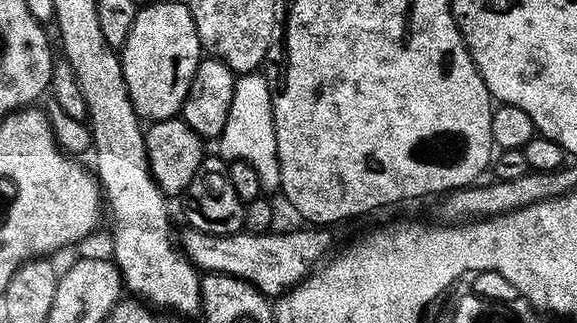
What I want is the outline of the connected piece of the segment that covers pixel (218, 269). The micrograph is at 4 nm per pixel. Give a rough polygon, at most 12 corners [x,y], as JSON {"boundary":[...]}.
{"boundary":[[186,227],[185,257],[267,298],[304,285],[329,230],[212,236]]}

